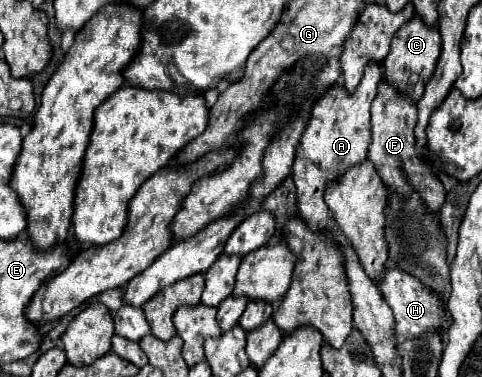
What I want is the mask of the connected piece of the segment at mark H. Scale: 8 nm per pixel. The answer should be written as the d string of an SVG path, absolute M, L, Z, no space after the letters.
M387 267L385 275L381 279L377 279L377 287L379 287L381 295L385 297L387 305L393 309L395 335L399 339L415 339L417 335L421 335L423 331L427 331L431 327L437 327L441 331L447 329L447 317L445 317L443 303L437 299L437 295L433 295L427 287L423 287L423 283L419 279L413 279L409 273Z

